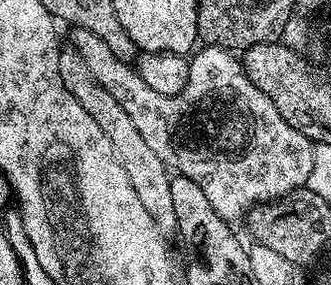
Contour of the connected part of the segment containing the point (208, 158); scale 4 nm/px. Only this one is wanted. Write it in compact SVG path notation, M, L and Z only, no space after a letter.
M80 27L70 33L70 46L81 53L89 73L93 73L93 77L97 77L97 81L105 85L105 89L109 89L117 101L121 101L125 113L129 113L133 125L137 125L141 137L145 137L145 142L152 147L153 153L157 153L157 157L161 157L169 169L189 177L189 181L197 181L201 193L205 193L208 198L209 205L217 209L226 223L238 224L238 219L239 222L246 220L248 211L282 200L291 191L307 187L313 169L315 144L305 137L305 133L297 133L297 129L290 127L285 117L277 113L277 105L273 105L273 101L269 101L269 97L265 97L265 93L253 85L253 81L243 71L238 54L226 51L224 47L200 46L190 56L191 68L185 89L176 95L166 95L149 89L149 85L141 81L134 66L116 57L113 49L109 49L109 45L105 45L97 33L89 33L89 29Z

